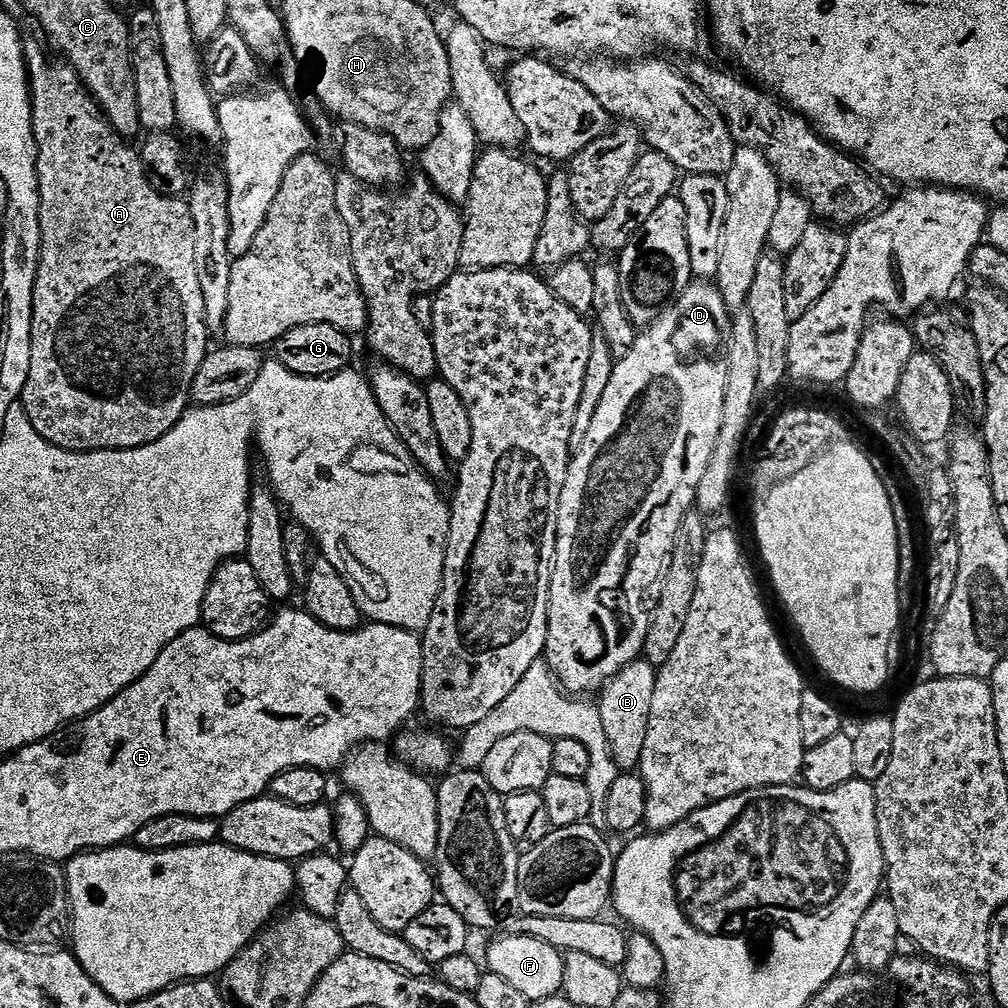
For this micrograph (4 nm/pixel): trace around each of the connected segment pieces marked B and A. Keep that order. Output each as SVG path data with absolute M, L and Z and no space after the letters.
M643 658L624 665L615 676L603 681L600 692L599 731L606 734L612 756L620 770L632 770L642 758L642 746L646 746L646 730L650 722L650 698L654 698L657 669Z
M24 40L22 51L24 53L24 66L28 71L28 94L32 101L32 133L36 143L36 173L38 174L38 194L40 195L40 248L39 255L34 261L35 276L33 278L32 329L30 330L30 370L28 371L28 381L22 393L22 403L26 414L30 418L30 422L34 426L34 430L38 430L38 434L42 438L46 438L46 442L50 442L59 448L65 448L68 452L95 452L101 448L137 448L157 440L162 434L166 434L172 429L174 423L172 412L164 407L175 398L176 391L179 388L187 389L189 387L192 377L196 375L196 372L202 366L204 357L210 351L210 345L208 345L210 335L205 320L201 284L198 282L197 273L194 271L193 265L194 225L188 209L188 201L179 195L169 194L157 187L152 177L149 176L147 168L144 167L139 151L135 147L131 148L128 145L131 143L121 135L116 125L105 116L103 108L96 101L96 97L84 87L84 82L81 80L80 75L72 69L71 64L67 60L63 58L48 60L47 50L36 40Z

